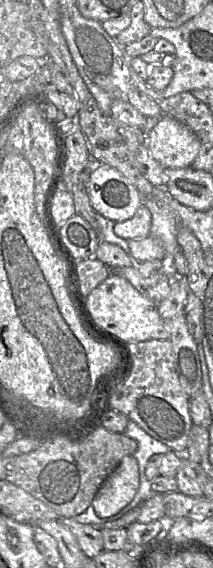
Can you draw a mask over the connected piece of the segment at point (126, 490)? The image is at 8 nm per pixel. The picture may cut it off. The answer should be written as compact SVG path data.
M127 455L102 484L91 506L100 518L114 516L133 500L138 487L138 463Z

